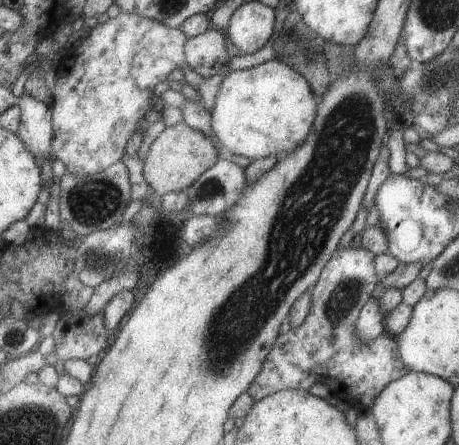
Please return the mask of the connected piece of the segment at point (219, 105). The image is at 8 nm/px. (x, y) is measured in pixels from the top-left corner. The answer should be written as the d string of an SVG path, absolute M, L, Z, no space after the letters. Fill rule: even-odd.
M278 58L265 61L263 64L249 69L232 71L223 77L220 88L213 100L214 106L210 112L211 129L230 154L246 156L250 160L274 156L278 161L291 155L300 142L310 132L312 120L316 116L316 102L304 77Z

